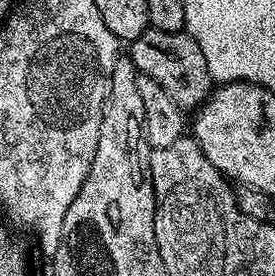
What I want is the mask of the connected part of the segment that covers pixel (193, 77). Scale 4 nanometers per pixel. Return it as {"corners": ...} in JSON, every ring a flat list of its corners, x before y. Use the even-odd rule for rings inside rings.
{"corners":[[147,29,130,44,130,57,140,74,150,76,166,88,166,96,174,100,174,104,185,112,195,111,206,101,214,83,210,76,210,68,206,68,206,56,202,56,202,48,187,34,181,32,162,32]]}

